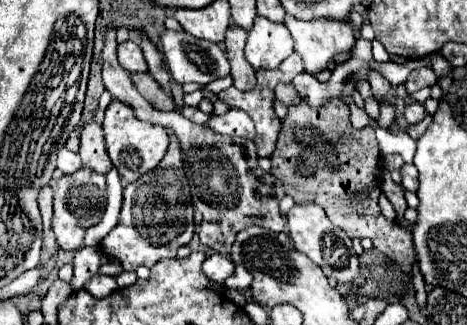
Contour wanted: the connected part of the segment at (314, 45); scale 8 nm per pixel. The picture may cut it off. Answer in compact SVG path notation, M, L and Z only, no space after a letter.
M285 16L283 24L289 28L295 40L295 52L301 56L305 72L309 74L325 68L335 54L347 52L355 46L355 32L347 20L299 20L293 16Z

